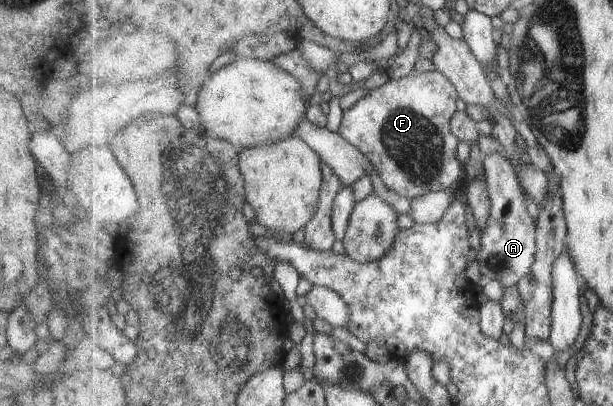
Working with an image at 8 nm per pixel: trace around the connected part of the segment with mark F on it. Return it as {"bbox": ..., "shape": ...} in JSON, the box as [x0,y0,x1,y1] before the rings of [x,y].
{"bbox":[337,69,464,200],"shape":[[[412,69],[407,76],[390,78],[379,88],[368,90],[352,107],[343,110],[341,126],[337,131],[372,162],[384,186],[400,197],[414,200],[435,191],[455,189],[464,177],[464,165],[458,160],[460,138],[451,128],[452,118],[457,114],[458,98],[456,86],[442,72],[418,72]]]}

